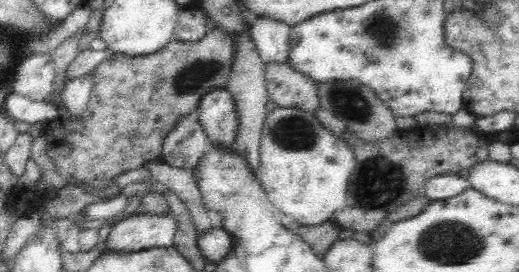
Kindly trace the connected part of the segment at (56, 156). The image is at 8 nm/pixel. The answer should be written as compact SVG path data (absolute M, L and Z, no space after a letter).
M215 25L208 29L203 38L196 41L178 41L171 39L161 50L141 56L129 56L123 53L116 53L100 62L93 71L93 88L88 100L87 110L83 112L81 118L71 118L68 111L61 111L61 104L58 106L58 116L47 122L43 130L45 139L47 139L47 155L55 163L55 169L59 171L60 177L68 180L68 183L75 184L75 179L85 181L100 191L107 188L107 184L111 184L113 178L117 175L125 173L125 170L133 170L142 166L146 160L153 160L160 154L160 144L164 138L167 138L168 132L175 126L180 116L187 113L193 113L194 108L198 105L199 99L209 90L217 87L225 86L231 74L231 66L235 60L235 39L231 35L231 31L225 31L223 27Z

